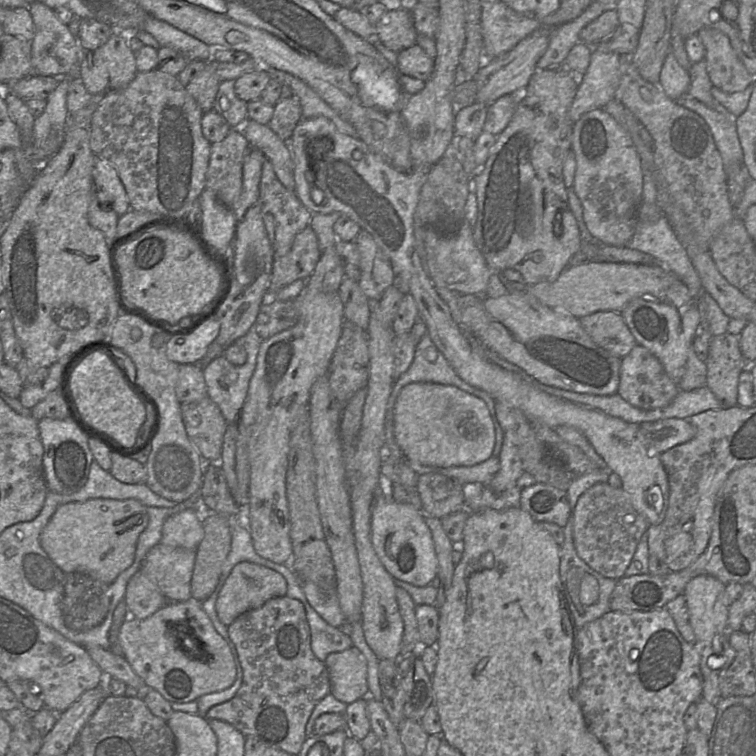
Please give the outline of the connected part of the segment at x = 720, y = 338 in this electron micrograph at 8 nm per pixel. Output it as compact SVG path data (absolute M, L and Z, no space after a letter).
M729 333L710 337L707 367L707 386L724 408L738 405L737 389L741 371L748 367L738 336Z

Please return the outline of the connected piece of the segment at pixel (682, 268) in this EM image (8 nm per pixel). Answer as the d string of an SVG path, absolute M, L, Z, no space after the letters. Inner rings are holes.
M666 216L651 224L638 224L626 247L647 253L660 260L657 265L674 273L689 286L691 296L702 292L699 276L686 250L678 240Z

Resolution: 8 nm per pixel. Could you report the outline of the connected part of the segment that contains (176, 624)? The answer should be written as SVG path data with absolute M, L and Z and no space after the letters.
M193 597L168 602L146 618L130 616L120 627L119 642L133 670L170 703L197 701L202 695L230 687L236 678L229 645L216 631L201 601Z

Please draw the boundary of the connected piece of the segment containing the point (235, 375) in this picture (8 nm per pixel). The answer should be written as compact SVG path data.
M253 327L235 343L242 345L247 352L247 360L241 366L230 363L224 356L220 356L211 361L203 368L203 376L207 386L209 398L219 407L227 423L237 423L241 408L246 399L250 379L254 373L258 351L262 338L253 329Z

